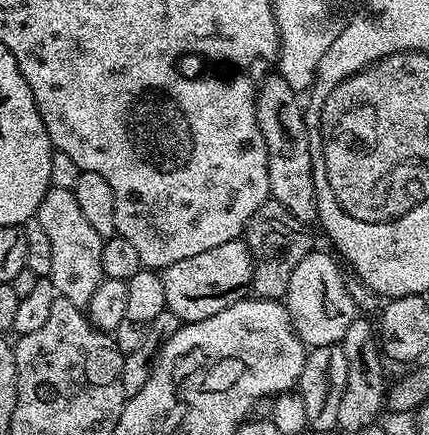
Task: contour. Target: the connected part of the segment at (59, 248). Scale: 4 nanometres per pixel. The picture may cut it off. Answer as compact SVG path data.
M48 189L45 199L41 199L37 220L41 227L45 227L45 235L49 235L49 243L53 247L53 271L49 279L56 294L69 299L69 303L86 307L97 291L97 283L104 278L101 251L105 238L97 235L97 231L93 231L92 225L85 220L74 189Z

